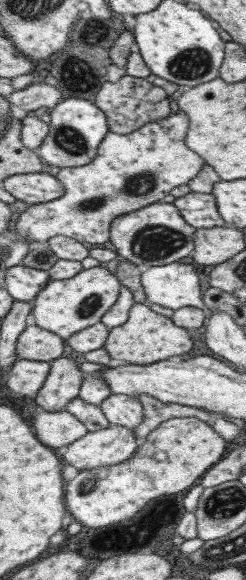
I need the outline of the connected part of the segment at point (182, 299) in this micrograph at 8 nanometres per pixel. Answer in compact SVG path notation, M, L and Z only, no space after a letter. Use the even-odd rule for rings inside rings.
M177 261L142 269L140 283L148 305L155 303L173 311L193 306L203 311L204 321L211 314L202 301L197 273L191 264Z

